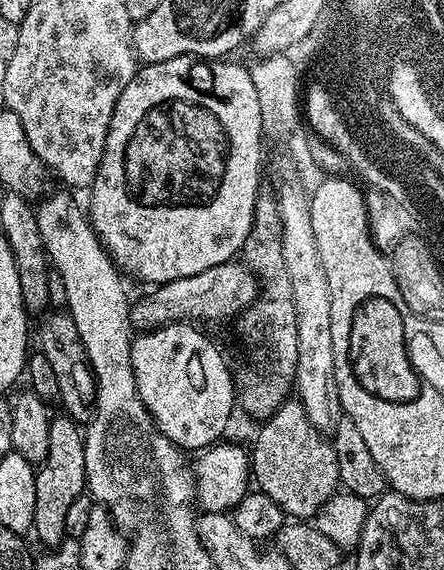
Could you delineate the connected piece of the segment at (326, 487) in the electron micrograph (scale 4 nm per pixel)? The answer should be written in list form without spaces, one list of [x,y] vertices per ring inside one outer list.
[[[291,397],[282,403],[261,424],[258,436],[252,447],[252,479],[257,490],[268,493],[276,505],[280,505],[283,516],[294,521],[310,521],[317,516],[319,509],[339,490],[338,470],[336,469],[336,453],[333,442],[312,425],[308,413],[297,398]]]

